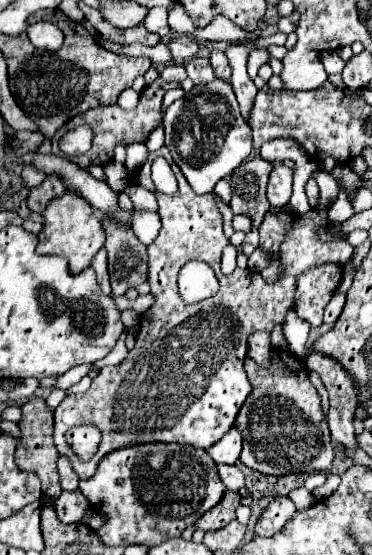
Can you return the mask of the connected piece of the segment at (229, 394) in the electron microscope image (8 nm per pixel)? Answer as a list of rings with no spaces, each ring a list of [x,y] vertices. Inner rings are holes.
[[[166,146],[148,154],[146,164],[136,172],[136,184],[156,194],[158,214],[162,218],[162,230],[148,246],[148,284],[154,304],[142,314],[136,346],[128,356],[116,366],[102,368],[88,392],[64,398],[54,410],[54,446],[60,456],[68,456],[68,444],[64,440],[68,428],[76,424],[96,424],[102,428],[100,452],[88,464],[72,464],[78,478],[94,476],[106,454],[136,444],[176,442],[202,450],[216,444],[234,426],[236,412],[240,412],[240,404],[244,404],[252,390],[242,364],[248,334],[258,330],[270,332],[272,326],[282,324],[284,312],[294,304],[296,274],[316,264],[346,264],[354,252],[344,238],[320,242],[315,232],[328,225],[328,215],[326,211],[310,210],[298,217],[280,247],[284,270],[276,282],[266,284],[258,272],[240,268],[232,276],[224,276],[220,272],[220,260],[228,238],[222,230],[222,214],[214,194],[194,194]],[[158,156],[168,160],[178,180],[178,192],[174,196],[160,194],[152,184],[150,168]],[[190,260],[202,260],[212,266],[220,290],[210,300],[188,304],[178,294],[178,272]]]

